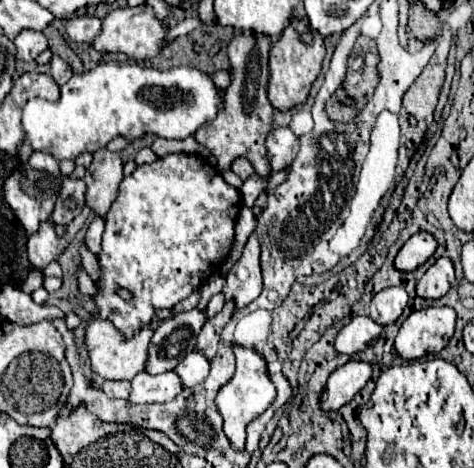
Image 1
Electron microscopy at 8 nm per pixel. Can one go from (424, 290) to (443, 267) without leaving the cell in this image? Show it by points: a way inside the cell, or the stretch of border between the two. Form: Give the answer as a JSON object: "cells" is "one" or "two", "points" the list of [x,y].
{"cells":"one","points":[[422,286]]}

